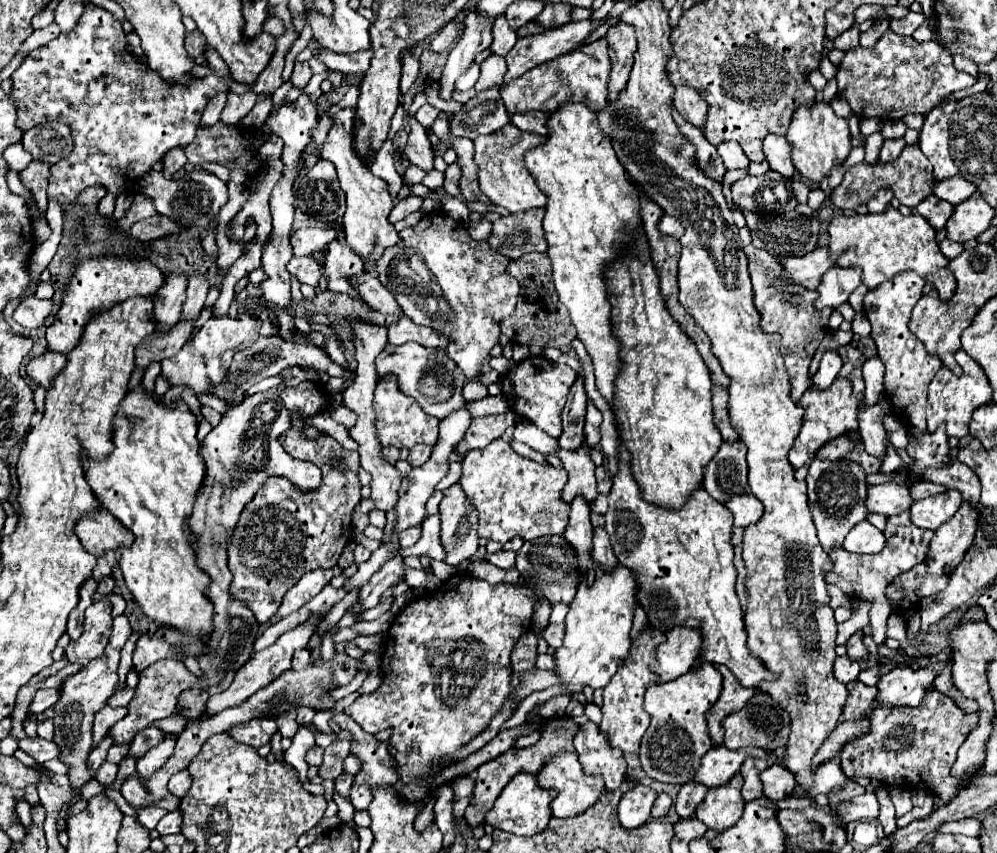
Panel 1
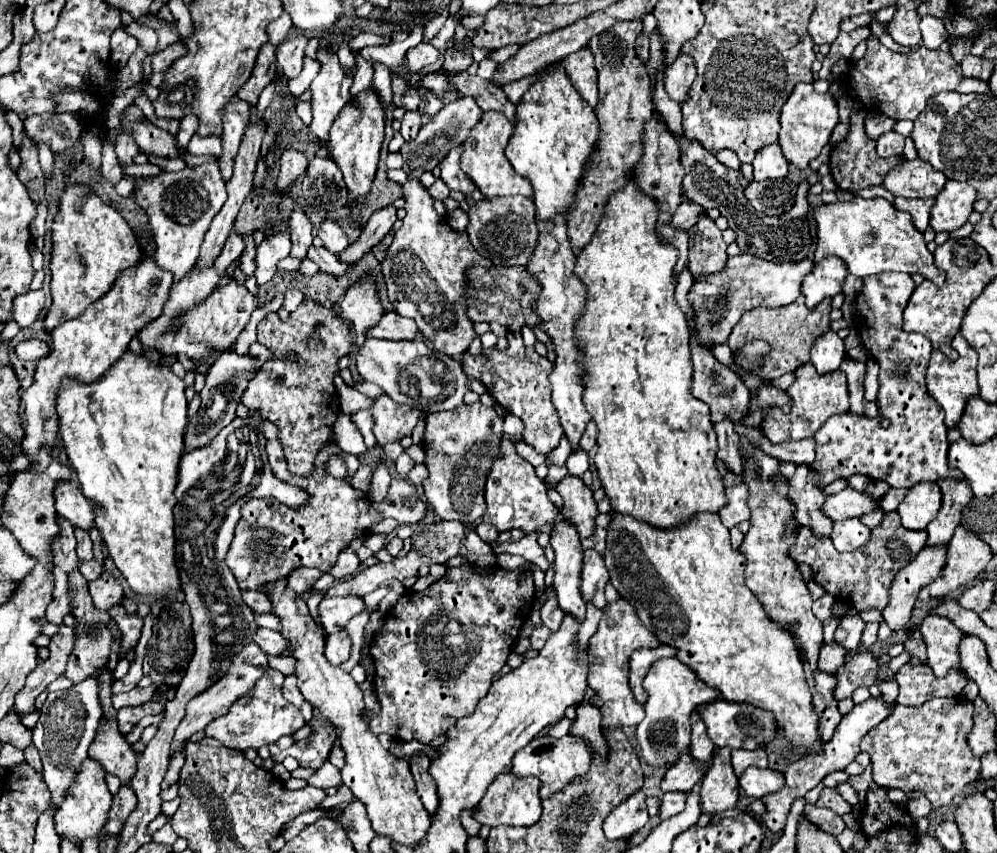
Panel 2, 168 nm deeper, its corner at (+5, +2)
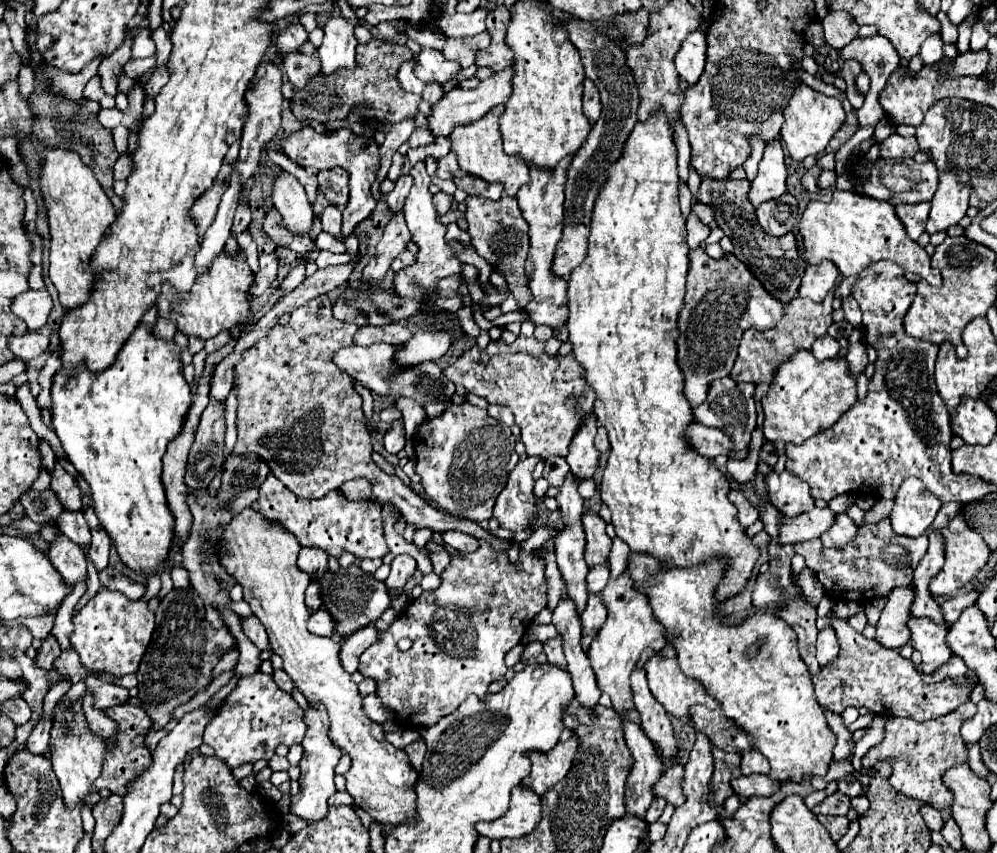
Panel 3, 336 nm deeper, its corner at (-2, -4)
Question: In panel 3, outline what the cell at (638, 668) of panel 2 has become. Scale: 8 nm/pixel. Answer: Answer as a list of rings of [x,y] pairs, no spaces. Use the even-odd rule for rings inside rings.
[[[635,669],[633,671],[631,689],[633,689],[635,709],[639,711],[641,729],[645,731],[647,739],[653,745],[659,747],[663,757],[675,759],[677,753],[679,753],[679,745],[677,745],[677,739],[673,735],[671,721],[669,721],[665,709],[661,707],[661,703],[655,701],[655,697],[649,691],[649,687],[645,685],[645,671],[643,669]]]

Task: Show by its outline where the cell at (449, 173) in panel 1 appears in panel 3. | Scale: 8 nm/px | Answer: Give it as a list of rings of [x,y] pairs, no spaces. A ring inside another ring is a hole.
[[[437,193],[433,197],[433,205],[435,205],[435,211],[439,211],[439,215],[445,215],[449,211],[451,203],[453,203],[453,197],[447,193]]]

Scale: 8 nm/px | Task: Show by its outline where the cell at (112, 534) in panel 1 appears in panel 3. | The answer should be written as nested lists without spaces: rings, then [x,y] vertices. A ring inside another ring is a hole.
[[[55,463],[55,469],[51,473],[51,489],[57,493],[57,497],[65,509],[81,511],[79,487],[77,487],[75,479],[59,463]]]

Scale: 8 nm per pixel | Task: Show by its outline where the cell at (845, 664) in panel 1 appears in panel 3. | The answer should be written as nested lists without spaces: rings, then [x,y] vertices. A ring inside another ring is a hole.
[[[825,627],[817,635],[817,661],[819,665],[827,665],[839,655],[839,643],[833,627]]]

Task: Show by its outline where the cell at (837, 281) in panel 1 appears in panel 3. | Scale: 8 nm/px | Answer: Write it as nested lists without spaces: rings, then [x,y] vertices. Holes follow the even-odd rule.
[[[827,259],[821,261],[819,265],[809,265],[805,269],[805,275],[801,277],[799,295],[821,303],[825,299],[825,295],[829,293],[829,289],[835,285],[837,277],[839,277],[837,267],[833,263],[829,263]]]

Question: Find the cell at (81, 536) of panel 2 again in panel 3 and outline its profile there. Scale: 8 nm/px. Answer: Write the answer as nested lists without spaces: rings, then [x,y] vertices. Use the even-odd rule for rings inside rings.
[[[63,511],[57,521],[57,525],[61,525],[61,533],[65,533],[73,543],[85,545],[91,541],[91,531],[87,527],[83,511]]]

